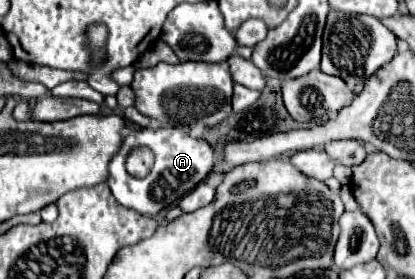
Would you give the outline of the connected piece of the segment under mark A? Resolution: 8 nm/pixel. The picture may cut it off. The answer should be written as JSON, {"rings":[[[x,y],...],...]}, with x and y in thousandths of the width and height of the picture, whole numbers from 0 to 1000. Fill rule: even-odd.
{"rings":[[[345,459],[301,487],[301,523],[292,523],[292,552],[282,552],[282,566],[272,566],[272,581],[263,588],[267,638],[258,659],[292,738],[330,753],[345,774],[373,781],[412,731],[427,731],[455,681],[465,681],[504,624],[513,581],[518,581],[513,530],[494,502],[460,495],[451,473],[427,459],[393,459],[393,466]],[[335,523],[354,523],[373,552],[373,588],[349,638],[320,638],[301,609],[306,559],[316,552],[316,538]]]}

